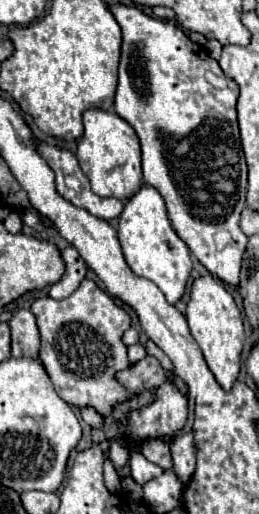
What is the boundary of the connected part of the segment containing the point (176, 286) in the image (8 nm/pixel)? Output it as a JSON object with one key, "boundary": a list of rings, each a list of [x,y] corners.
{"boundary":[[[144,184],[124,204],[124,210],[120,214],[120,224],[118,224],[118,236],[120,236],[124,258],[132,268],[132,272],[152,280],[162,290],[166,300],[174,306],[186,292],[186,284],[192,272],[192,258],[186,242],[172,228],[164,200],[158,190]]]}

